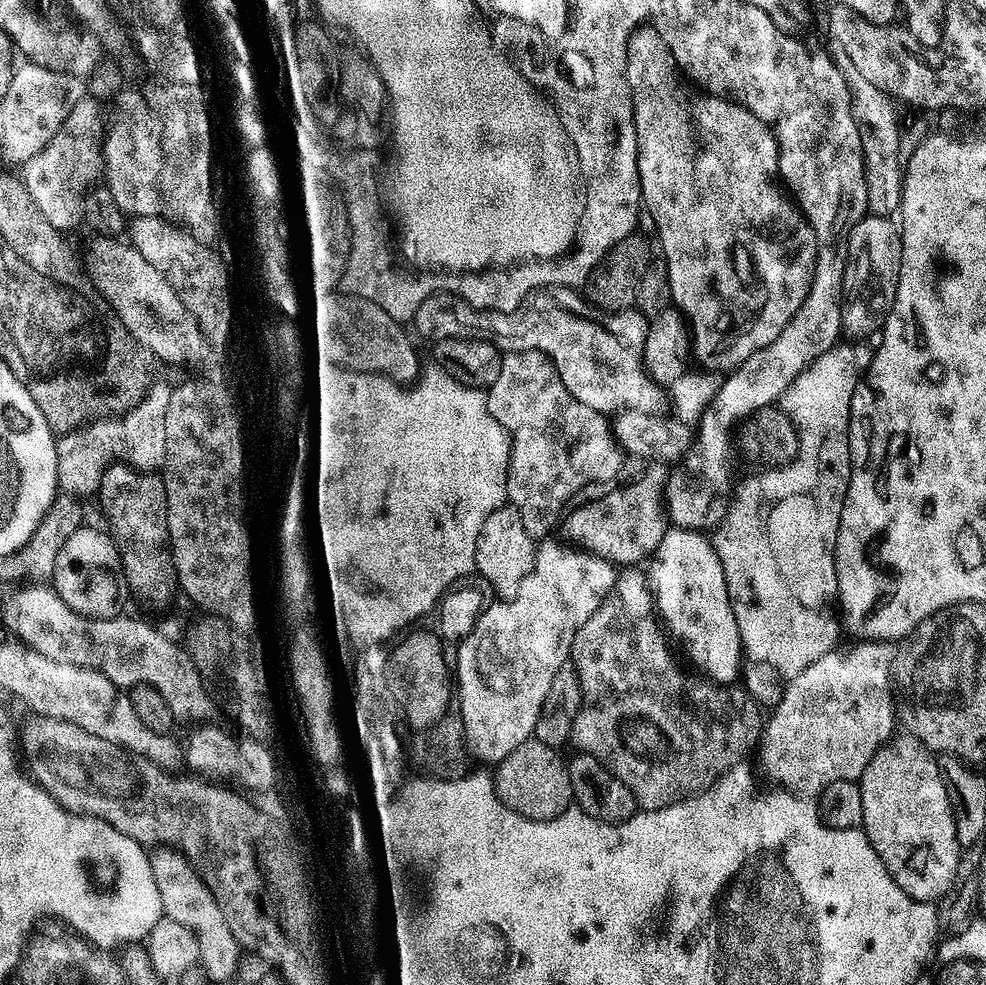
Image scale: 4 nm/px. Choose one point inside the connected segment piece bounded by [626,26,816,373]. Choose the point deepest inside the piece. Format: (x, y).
(740, 259)

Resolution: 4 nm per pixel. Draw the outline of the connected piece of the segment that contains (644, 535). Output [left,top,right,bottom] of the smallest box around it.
[563,462,670,566]

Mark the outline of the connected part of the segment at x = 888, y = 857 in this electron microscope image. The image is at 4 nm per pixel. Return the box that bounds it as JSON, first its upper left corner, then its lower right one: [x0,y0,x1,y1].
[858,734,962,902]

